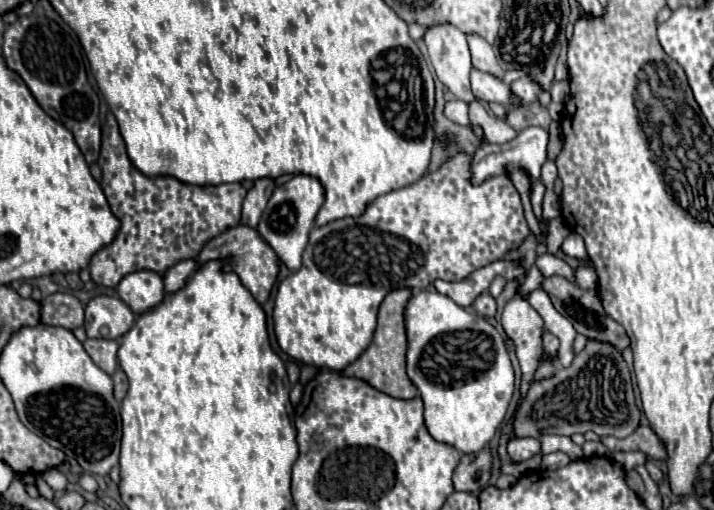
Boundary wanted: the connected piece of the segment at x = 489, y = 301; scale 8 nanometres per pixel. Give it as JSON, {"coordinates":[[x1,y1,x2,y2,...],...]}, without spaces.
{"coordinates":[[484,292,484,294,480,294,480,296,474,300,474,308,476,308,476,312,482,314,482,316,494,316,494,314,496,314,496,300,494,300,488,292]]}

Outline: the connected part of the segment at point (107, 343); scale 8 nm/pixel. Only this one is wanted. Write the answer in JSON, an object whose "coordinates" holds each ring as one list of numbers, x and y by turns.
{"coordinates":[[88,338,84,342,86,352,90,354,90,358,94,360,96,366,100,366,106,374,114,374,118,360,116,360,116,352,118,352,118,342,116,340,106,340,106,338]]}

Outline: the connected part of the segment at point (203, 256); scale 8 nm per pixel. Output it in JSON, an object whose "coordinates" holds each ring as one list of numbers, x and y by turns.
{"coordinates":[[238,224,234,228,226,228,222,234,208,240,206,246,202,248,202,252,198,254,198,264,204,264,204,262,216,260,216,258,232,258,232,264,228,264,226,270,236,270,236,274,240,278,246,278,246,288,260,304,264,304,268,300,270,290,278,276,278,256,268,246,268,242,260,236,260,232,256,228]]}

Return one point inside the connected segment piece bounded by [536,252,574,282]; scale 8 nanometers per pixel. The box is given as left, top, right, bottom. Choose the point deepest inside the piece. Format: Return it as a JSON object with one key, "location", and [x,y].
{"location":[549,265]}

